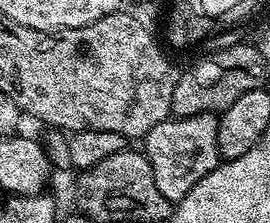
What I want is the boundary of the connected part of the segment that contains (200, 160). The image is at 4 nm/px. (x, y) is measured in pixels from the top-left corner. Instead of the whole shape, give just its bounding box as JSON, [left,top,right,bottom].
[141,113,221,205]

